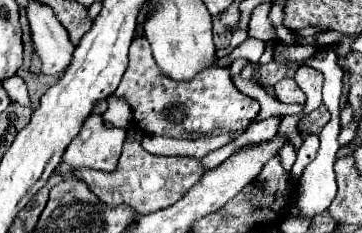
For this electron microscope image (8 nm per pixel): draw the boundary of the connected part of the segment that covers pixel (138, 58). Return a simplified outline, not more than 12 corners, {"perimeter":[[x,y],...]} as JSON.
{"perimeter":[[146,37],[116,89],[144,133],[242,133],[258,101],[228,69],[164,75]]}

